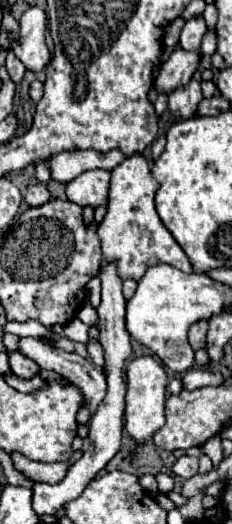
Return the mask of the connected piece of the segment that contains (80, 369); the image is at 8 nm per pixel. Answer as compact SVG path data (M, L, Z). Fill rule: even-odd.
M23 337L19 341L19 351L33 359L41 369L51 369L65 377L69 383L75 383L85 393L85 405L91 413L97 411L97 405L105 399L107 381L103 371L93 367L87 359L77 353L67 353L63 349L41 343L33 337Z

